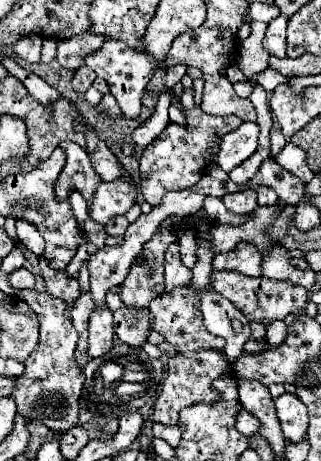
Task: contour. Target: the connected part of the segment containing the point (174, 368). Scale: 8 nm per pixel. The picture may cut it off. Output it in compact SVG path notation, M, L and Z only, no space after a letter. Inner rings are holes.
M201 349L193 353L175 353L173 357L169 357L167 373L163 379L163 389L155 399L153 421L165 423L165 425L177 425L181 409L197 405L197 403L209 403L209 405L219 403L221 393L213 387L213 381L221 379L227 373L231 373L231 363L227 361L223 351Z

